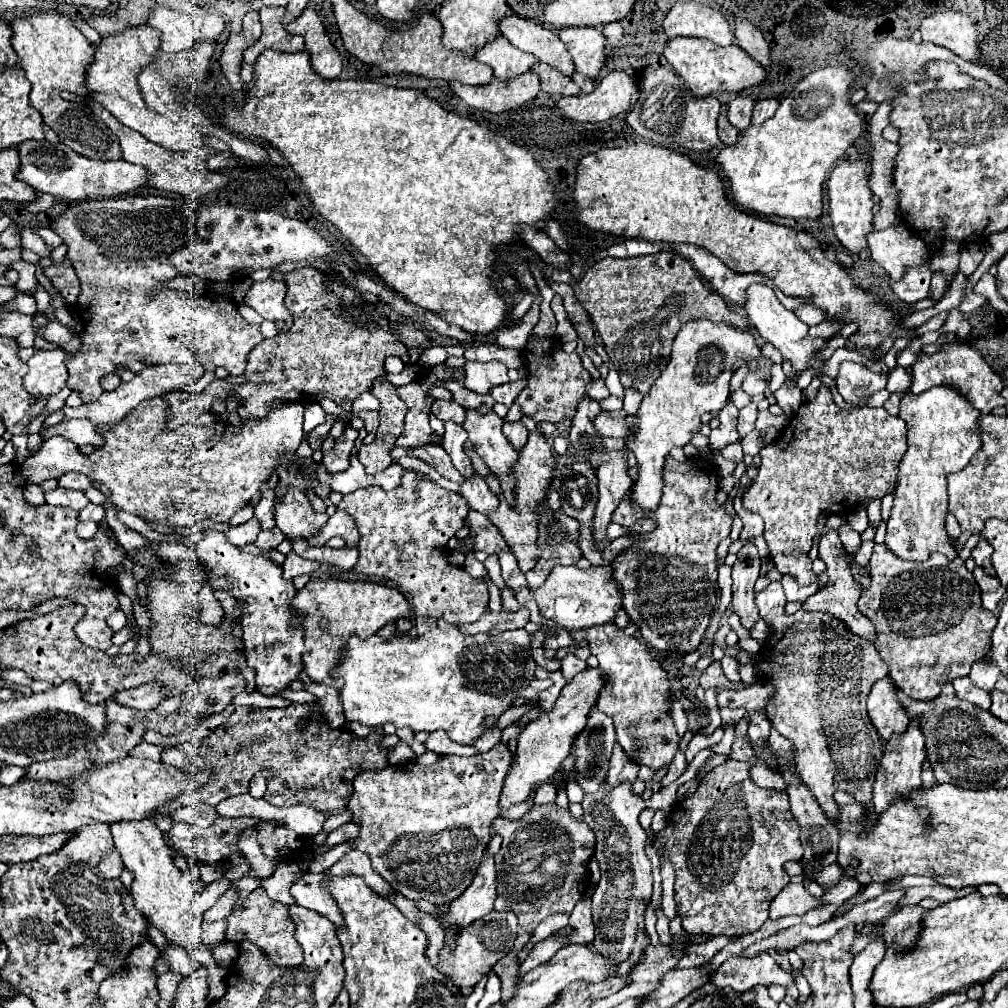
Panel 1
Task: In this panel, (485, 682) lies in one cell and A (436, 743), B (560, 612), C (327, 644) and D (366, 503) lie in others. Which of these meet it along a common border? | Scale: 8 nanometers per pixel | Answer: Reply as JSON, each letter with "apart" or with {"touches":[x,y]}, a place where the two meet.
{"A":{"touches":[451,737]},"B":"apart","C":{"touches":[343,656]},"D":{"touches":[437,623]}}

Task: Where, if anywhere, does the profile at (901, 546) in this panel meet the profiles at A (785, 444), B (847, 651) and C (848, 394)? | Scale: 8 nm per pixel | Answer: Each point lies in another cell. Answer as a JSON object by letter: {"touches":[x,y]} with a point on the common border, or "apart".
{"A":{"touches":[904,452]},"B":"apart","C":"apart"}

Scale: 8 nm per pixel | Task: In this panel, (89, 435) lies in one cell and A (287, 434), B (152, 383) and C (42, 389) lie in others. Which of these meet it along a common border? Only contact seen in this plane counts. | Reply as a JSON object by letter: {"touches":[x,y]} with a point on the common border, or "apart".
{"A":{"touches":[103,438]},"B":{"touches":[88,419]},"C":"apart"}

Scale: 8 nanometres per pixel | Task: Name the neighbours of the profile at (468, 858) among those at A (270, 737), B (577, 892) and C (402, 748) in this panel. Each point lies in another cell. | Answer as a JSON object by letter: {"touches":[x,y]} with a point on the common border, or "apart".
{"A":{"touches":[354,778]},"B":{"touches":[493,823]},"C":{"touches":[402,763]}}

